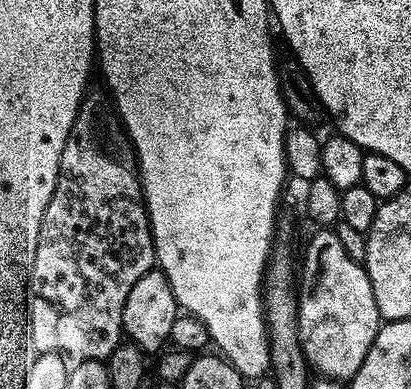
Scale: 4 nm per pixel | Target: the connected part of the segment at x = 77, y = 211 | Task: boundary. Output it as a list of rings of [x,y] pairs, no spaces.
[[[93,94],[85,95],[74,126],[66,138],[66,146],[62,150],[58,178],[54,186],[54,194],[50,198],[50,206],[46,206],[46,214],[42,218],[42,230],[38,230],[38,250],[34,254],[32,269],[28,271],[28,299],[26,301],[26,340],[37,349],[37,353],[56,352],[73,361],[98,360],[107,361],[110,353],[122,343],[124,323],[122,310],[126,306],[126,298],[130,298],[130,290],[134,290],[134,282],[142,278],[142,274],[153,271],[156,264],[156,247],[152,241],[152,227],[148,225],[148,210],[144,207],[144,189],[140,187],[140,174],[132,145],[119,121],[114,118],[114,112],[107,103],[100,104],[100,100]]]

